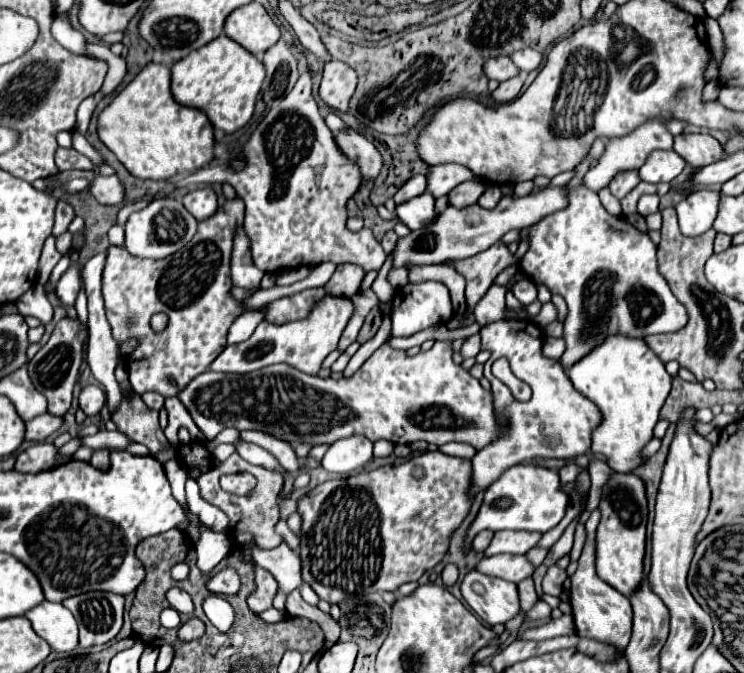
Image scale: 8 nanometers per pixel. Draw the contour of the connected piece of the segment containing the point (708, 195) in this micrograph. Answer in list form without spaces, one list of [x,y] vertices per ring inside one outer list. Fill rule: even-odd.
[[[698,189],[676,205],[680,231],[688,237],[698,237],[706,233],[718,211],[718,201],[722,197],[720,189]]]

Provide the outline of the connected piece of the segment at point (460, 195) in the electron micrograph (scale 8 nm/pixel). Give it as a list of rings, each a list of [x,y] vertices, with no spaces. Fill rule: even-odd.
[[[468,181],[468,183],[462,183],[456,189],[452,189],[448,193],[448,197],[450,197],[450,205],[466,207],[466,205],[476,203],[482,193],[484,193],[484,183],[472,183],[472,181]]]

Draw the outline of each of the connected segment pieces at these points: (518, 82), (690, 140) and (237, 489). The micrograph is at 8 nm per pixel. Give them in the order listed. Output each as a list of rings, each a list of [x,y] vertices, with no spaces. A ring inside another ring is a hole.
[[[518,75],[518,77],[510,79],[510,81],[504,81],[504,83],[500,83],[500,87],[492,93],[492,99],[494,99],[496,103],[500,103],[500,105],[512,103],[512,101],[520,95],[522,85],[524,85],[524,75]]]
[[[704,133],[676,135],[674,151],[680,153],[680,157],[692,167],[704,167],[704,165],[716,163],[724,157],[722,145],[712,135],[704,135]]]
[[[236,473],[236,475],[220,477],[220,487],[234,495],[246,495],[254,485],[256,485],[256,479],[250,473]]]

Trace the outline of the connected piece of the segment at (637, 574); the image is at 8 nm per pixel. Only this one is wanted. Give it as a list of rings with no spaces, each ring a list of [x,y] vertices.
[[[632,473],[614,475],[604,487],[600,501],[602,519],[596,537],[596,571],[602,581],[612,585],[624,597],[632,597],[644,581],[644,545],[646,545],[646,521],[648,503],[644,493],[644,483]]]

